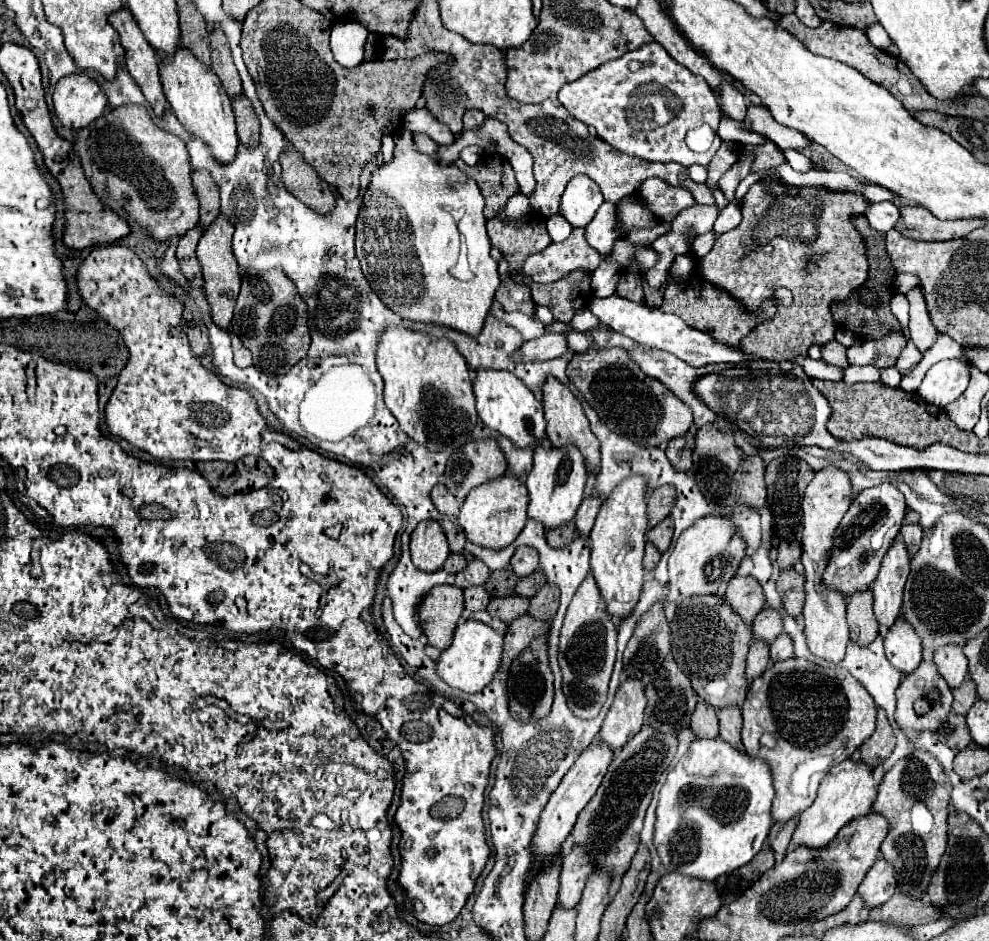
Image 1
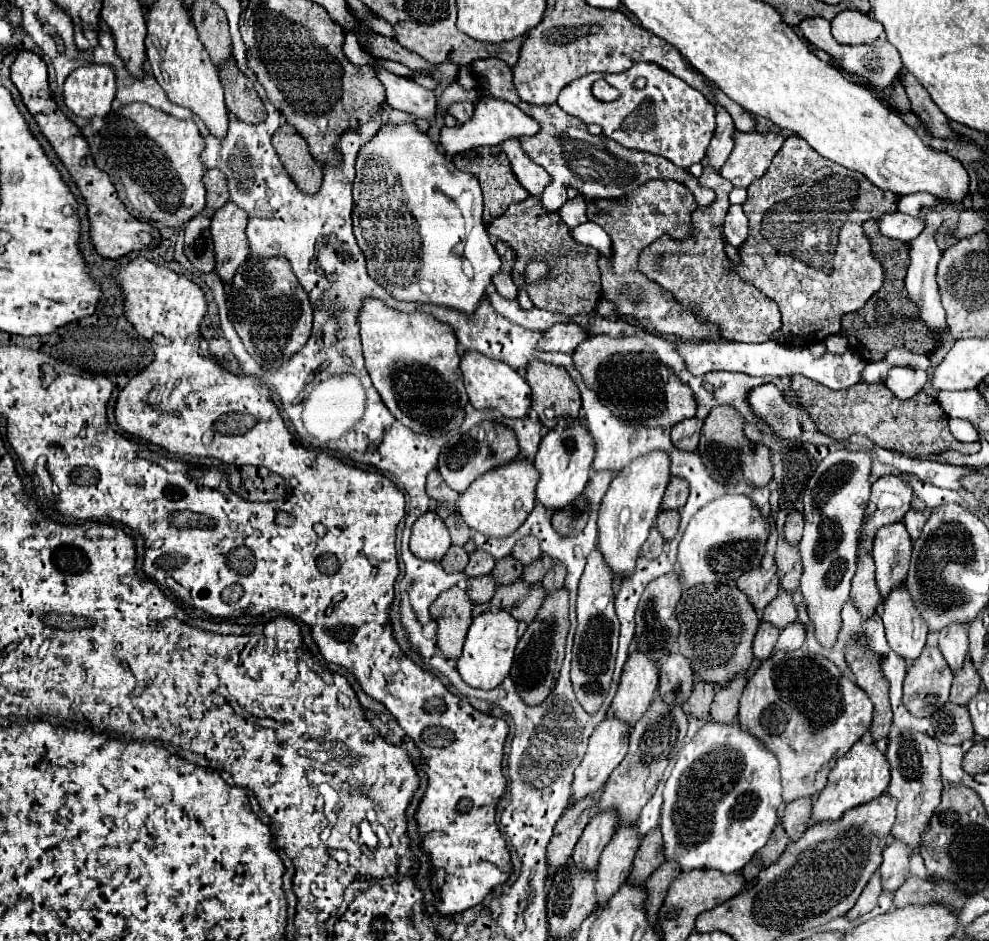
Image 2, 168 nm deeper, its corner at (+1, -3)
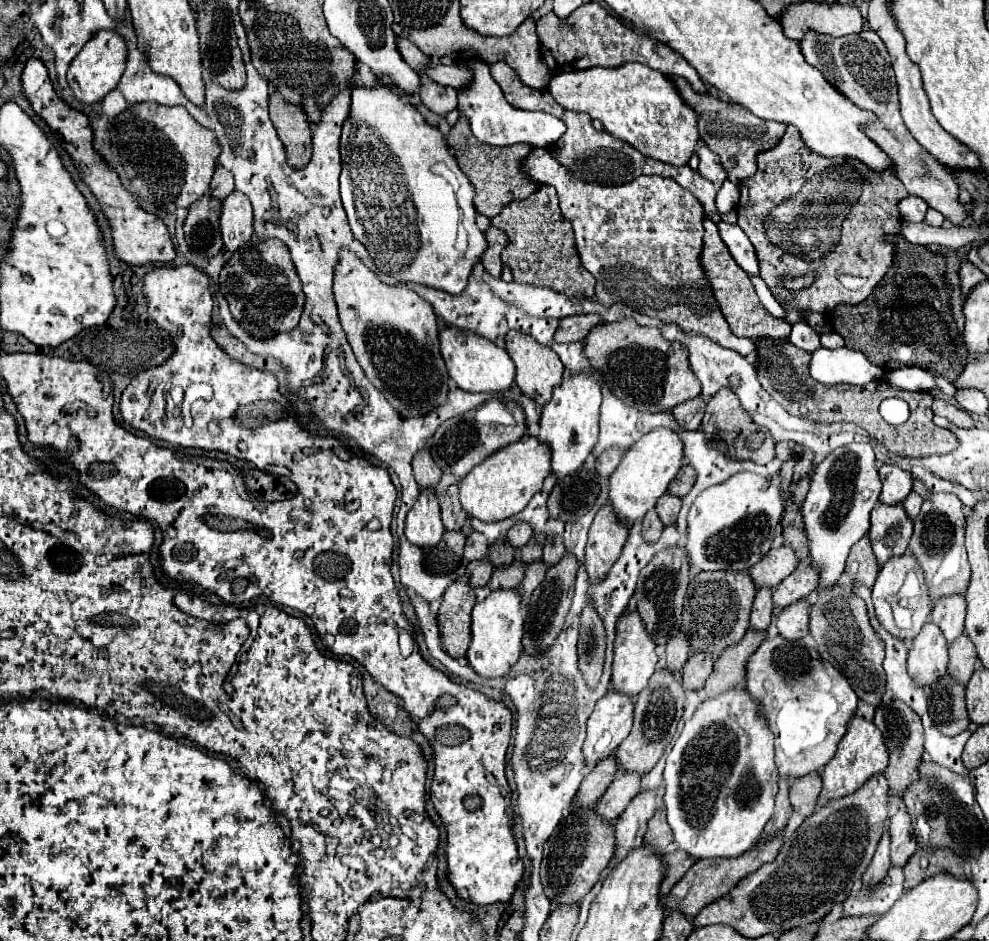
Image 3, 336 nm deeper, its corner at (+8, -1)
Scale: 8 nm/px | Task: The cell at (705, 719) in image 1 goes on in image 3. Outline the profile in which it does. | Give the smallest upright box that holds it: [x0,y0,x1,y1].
[681,653,713,691]

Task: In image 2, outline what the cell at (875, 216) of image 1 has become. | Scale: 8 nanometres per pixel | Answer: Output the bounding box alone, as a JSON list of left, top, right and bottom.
[880,213,924,243]

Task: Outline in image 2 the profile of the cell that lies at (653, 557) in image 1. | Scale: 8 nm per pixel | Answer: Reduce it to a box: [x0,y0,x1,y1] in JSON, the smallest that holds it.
[642,527,664,559]

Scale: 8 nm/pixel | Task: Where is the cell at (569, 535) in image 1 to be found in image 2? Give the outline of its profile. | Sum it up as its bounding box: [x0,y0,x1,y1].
[552,493,590,535]

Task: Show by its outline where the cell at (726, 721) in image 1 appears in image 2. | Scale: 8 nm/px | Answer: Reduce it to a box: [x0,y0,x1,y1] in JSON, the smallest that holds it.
[710,673,748,721]

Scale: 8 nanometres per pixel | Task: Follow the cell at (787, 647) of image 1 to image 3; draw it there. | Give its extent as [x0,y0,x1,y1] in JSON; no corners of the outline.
[777,599,809,641]

